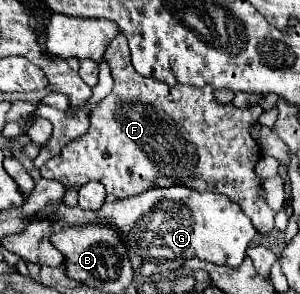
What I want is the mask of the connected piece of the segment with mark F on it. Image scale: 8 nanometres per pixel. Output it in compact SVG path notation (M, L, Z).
M121 33L107 45L105 53L109 55L111 77L115 81L113 91L91 111L91 127L89 131L63 147L63 153L51 157L39 171L45 179L55 179L69 187L81 187L89 181L101 181L107 193L117 199L125 199L153 185L185 185L197 191L213 191L227 195L231 201L241 205L241 209L249 215L253 227L267 235L275 229L275 211L267 205L261 195L261 179L255 173L255 163L261 159L261 147L251 137L251 127L257 123L261 115L261 107L253 105L247 109L239 109L235 105L221 105L213 97L213 89L185 89L185 87L169 87L163 81L153 81L141 77L131 61L129 47L125 45L125 37Z

